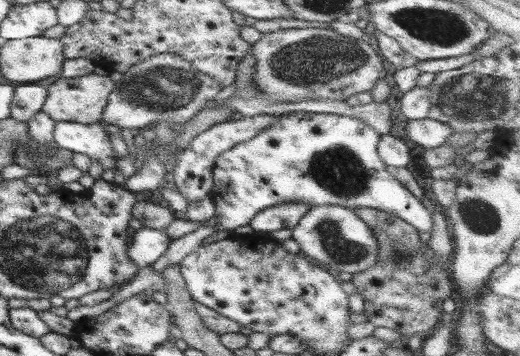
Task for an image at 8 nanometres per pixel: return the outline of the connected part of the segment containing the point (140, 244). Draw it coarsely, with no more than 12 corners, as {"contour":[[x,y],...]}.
{"contour":[[162,230],[134,231],[126,254],[137,268],[150,266],[167,249]]}

